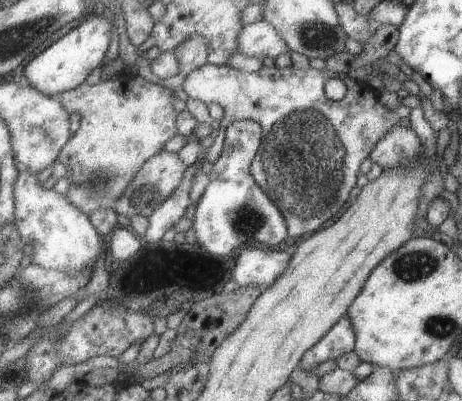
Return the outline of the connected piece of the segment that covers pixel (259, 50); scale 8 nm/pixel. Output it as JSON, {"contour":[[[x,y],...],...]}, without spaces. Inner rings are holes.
{"contour":[[[265,20],[241,27],[236,36],[236,52],[246,57],[275,58],[287,49],[279,33]]]}

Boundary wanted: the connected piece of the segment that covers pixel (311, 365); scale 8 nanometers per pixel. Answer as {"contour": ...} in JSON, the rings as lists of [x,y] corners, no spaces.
{"contour":[[[343,316],[313,345],[298,362],[297,368],[315,372],[315,366],[325,360],[336,360],[343,353],[352,350],[355,333],[346,316]]]}

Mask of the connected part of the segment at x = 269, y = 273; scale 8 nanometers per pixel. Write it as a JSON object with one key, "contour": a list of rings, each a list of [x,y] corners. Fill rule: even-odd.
{"contour":[[[242,247],[234,260],[232,279],[239,287],[261,285],[267,288],[284,272],[289,257],[284,251]]]}

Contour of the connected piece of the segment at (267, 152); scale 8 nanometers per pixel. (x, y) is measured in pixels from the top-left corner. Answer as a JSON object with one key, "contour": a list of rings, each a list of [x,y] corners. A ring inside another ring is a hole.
{"contour":[[[205,63],[192,70],[181,83],[181,88],[188,97],[202,100],[206,105],[215,102],[221,106],[223,116],[217,128],[217,135],[205,152],[205,157],[213,164],[221,152],[224,143],[224,132],[228,124],[239,119],[255,121],[260,124],[261,144],[251,159],[249,172],[257,186],[271,199],[271,202],[283,215],[287,234],[291,238],[305,237],[320,228],[327,228],[343,204],[347,204],[347,197],[359,172],[359,164],[369,156],[375,143],[394,127],[409,127],[408,117],[399,118],[393,110],[385,108],[379,102],[376,89],[366,83],[354,81],[348,75],[342,74],[340,80],[346,86],[344,97],[338,101],[327,99],[323,95],[323,84],[330,78],[337,76],[329,69],[317,70],[307,67],[299,70],[293,65],[279,68],[277,65],[268,68],[262,65],[252,73],[233,70],[226,64],[215,66]]]}

